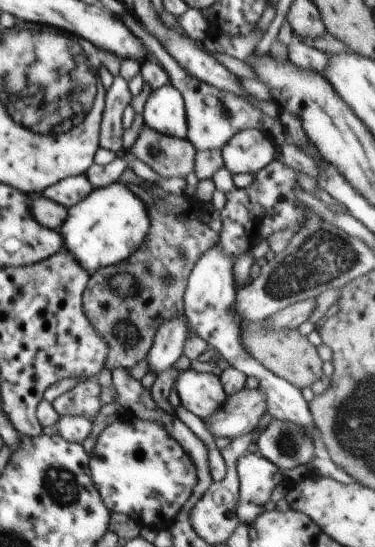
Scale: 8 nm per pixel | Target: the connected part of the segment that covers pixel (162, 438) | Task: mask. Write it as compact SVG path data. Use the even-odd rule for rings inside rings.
M129 411L121 412L119 419L111 423L100 433L89 461L92 481L96 485L104 505L112 513L124 513L140 526L152 527L157 531L169 530L176 521L176 515L182 511L184 503L192 497L192 491L198 483L196 467L192 459L184 453L184 447L156 421L138 419Z

